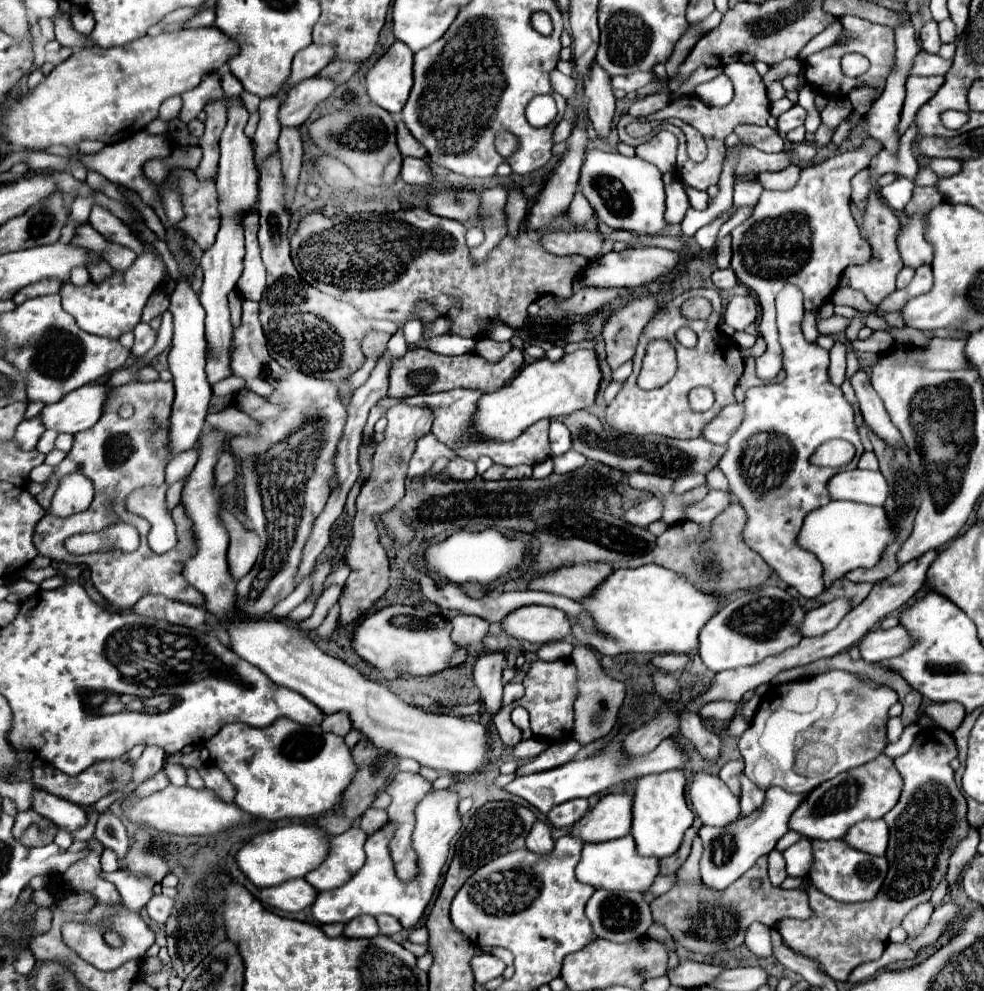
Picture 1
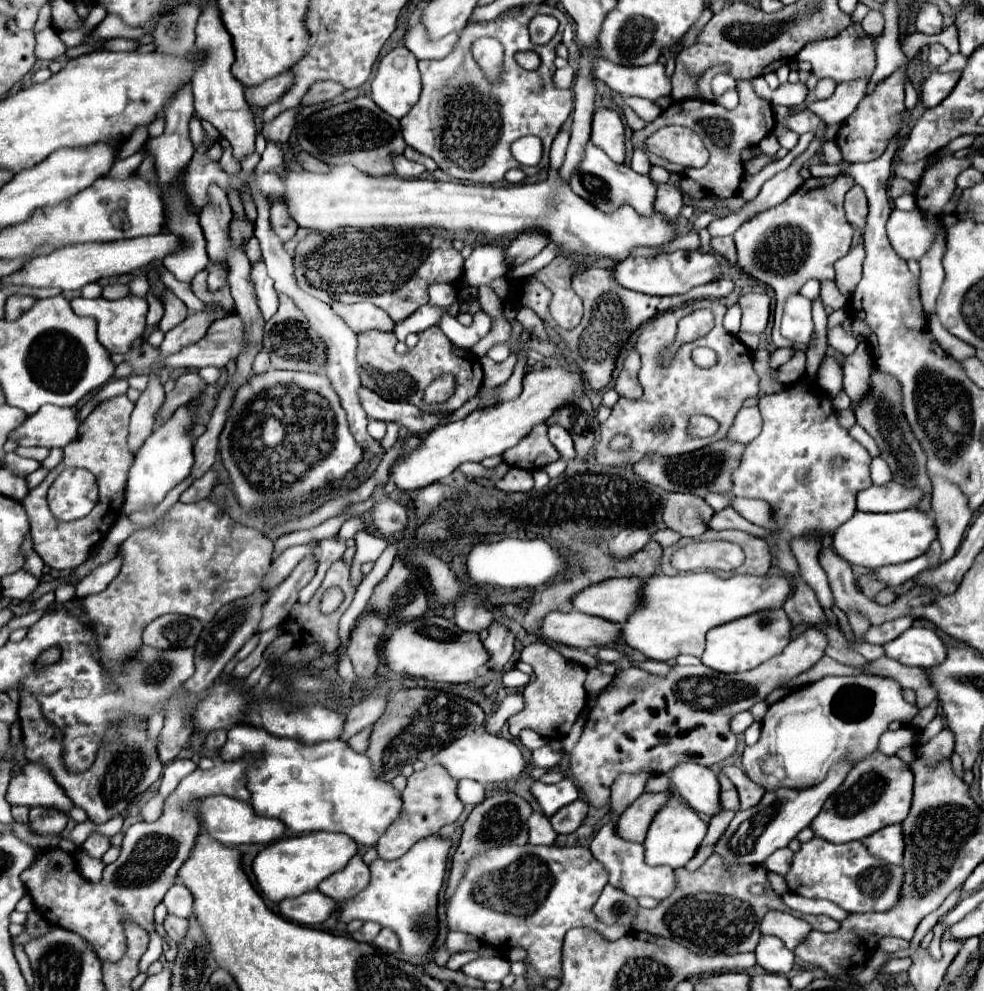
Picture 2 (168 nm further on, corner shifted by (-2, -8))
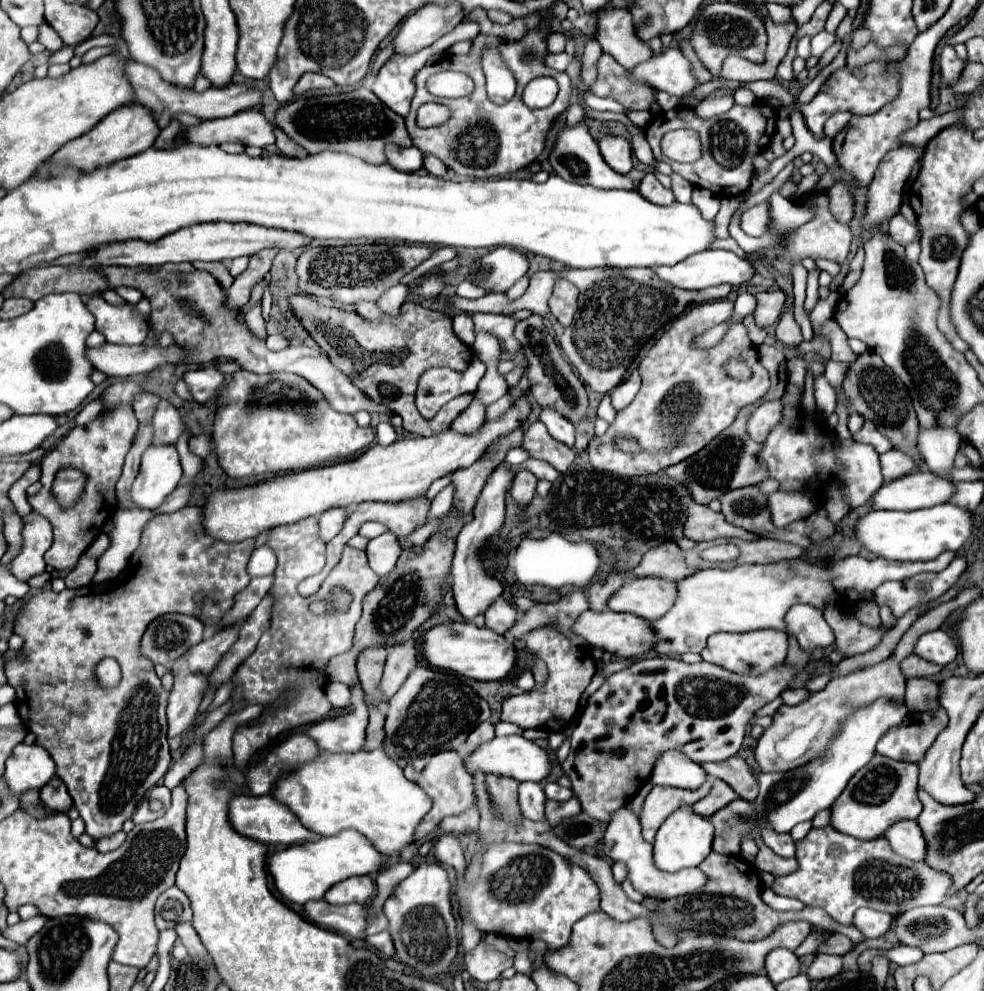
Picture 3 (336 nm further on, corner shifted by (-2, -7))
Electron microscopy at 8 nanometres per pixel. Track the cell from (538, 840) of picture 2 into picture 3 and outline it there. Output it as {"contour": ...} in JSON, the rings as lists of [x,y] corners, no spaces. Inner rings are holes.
{"contour":[[[525,781],[519,785],[521,813],[531,821],[545,821],[545,793],[539,783]]]}

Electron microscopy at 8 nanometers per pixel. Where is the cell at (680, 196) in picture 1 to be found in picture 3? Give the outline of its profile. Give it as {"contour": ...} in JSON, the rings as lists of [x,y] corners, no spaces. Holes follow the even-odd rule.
{"contour":[[[647,173],[641,183],[639,183],[639,193],[649,199],[651,203],[657,203],[657,205],[671,205],[675,203],[675,195],[671,189],[663,187],[657,177],[653,173]]]}

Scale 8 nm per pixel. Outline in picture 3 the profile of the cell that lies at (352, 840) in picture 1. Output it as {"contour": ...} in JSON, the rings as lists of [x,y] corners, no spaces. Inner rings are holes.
{"contour":[[[353,877],[353,879],[345,879],[341,883],[337,883],[335,887],[331,887],[325,893],[325,901],[331,905],[347,905],[347,903],[369,903],[375,895],[377,887],[373,877]]]}

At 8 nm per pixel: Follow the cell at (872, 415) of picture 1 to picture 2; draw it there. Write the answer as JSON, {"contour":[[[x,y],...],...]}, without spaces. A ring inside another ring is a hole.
{"contour":[[[861,342],[857,350],[843,362],[843,390],[851,402],[865,400],[871,394],[871,372],[873,358],[867,342]]]}

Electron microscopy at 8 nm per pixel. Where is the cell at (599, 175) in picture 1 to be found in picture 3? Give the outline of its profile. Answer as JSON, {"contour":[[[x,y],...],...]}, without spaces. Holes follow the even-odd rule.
{"contour":[[[579,121],[575,125],[567,125],[567,123],[563,125],[563,129],[557,135],[555,147],[549,153],[549,163],[555,175],[567,181],[575,181],[579,185],[593,185],[599,189],[633,189],[633,181],[627,175],[619,175],[603,161],[599,153],[599,145],[589,133],[589,127],[585,121]]]}

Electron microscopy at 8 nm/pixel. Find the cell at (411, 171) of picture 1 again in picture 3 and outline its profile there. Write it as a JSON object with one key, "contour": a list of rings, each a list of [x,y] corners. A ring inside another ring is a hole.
{"contour":[[[389,143],[385,147],[385,155],[387,155],[389,165],[397,167],[399,171],[413,173],[413,171],[419,171],[423,167],[423,151],[419,151],[413,145],[411,147],[399,147],[395,143]]]}

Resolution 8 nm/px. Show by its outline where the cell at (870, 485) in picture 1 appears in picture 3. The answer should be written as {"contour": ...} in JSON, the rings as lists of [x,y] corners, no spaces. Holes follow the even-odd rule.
{"contour":[[[915,471],[885,483],[873,497],[875,509],[917,511],[947,503],[955,495],[955,483],[939,479],[931,471]]]}

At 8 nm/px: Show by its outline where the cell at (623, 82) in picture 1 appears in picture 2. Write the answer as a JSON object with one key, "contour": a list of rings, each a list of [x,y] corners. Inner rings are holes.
{"contour":[[[603,56],[595,60],[595,76],[621,96],[641,96],[657,100],[671,92],[671,82],[665,76],[665,66],[655,62],[649,66],[617,66]]]}

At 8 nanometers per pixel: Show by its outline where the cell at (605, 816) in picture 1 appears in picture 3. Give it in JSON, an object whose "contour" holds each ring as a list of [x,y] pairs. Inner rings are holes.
{"contour":[[[711,781],[703,783],[703,787],[695,791],[675,789],[675,787],[653,787],[645,799],[641,811],[641,827],[645,841],[653,843],[655,833],[659,831],[661,823],[681,807],[691,807],[699,799],[703,799],[711,791]]]}

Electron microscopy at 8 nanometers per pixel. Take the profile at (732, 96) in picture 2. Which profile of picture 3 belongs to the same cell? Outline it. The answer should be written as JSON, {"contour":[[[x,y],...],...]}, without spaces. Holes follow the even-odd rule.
{"contour":[[[740,88],[734,94],[734,101],[740,105],[750,105],[757,101],[757,97],[749,89]]]}

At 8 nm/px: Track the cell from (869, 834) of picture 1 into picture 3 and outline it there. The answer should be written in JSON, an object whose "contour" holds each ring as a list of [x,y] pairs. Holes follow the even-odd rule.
{"contour":[[[899,821],[889,827],[883,837],[887,837],[895,853],[911,861],[921,861],[927,855],[927,843],[923,839],[923,831],[919,831],[917,821]]]}

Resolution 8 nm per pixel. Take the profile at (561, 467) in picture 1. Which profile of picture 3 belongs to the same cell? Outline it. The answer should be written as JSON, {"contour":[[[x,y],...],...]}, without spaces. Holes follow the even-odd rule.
{"contour":[[[527,459],[525,463],[519,465],[519,469],[529,469],[537,479],[545,479],[549,483],[553,483],[559,477],[559,471],[555,471],[555,467],[551,467],[549,463],[537,461],[537,459]]]}

